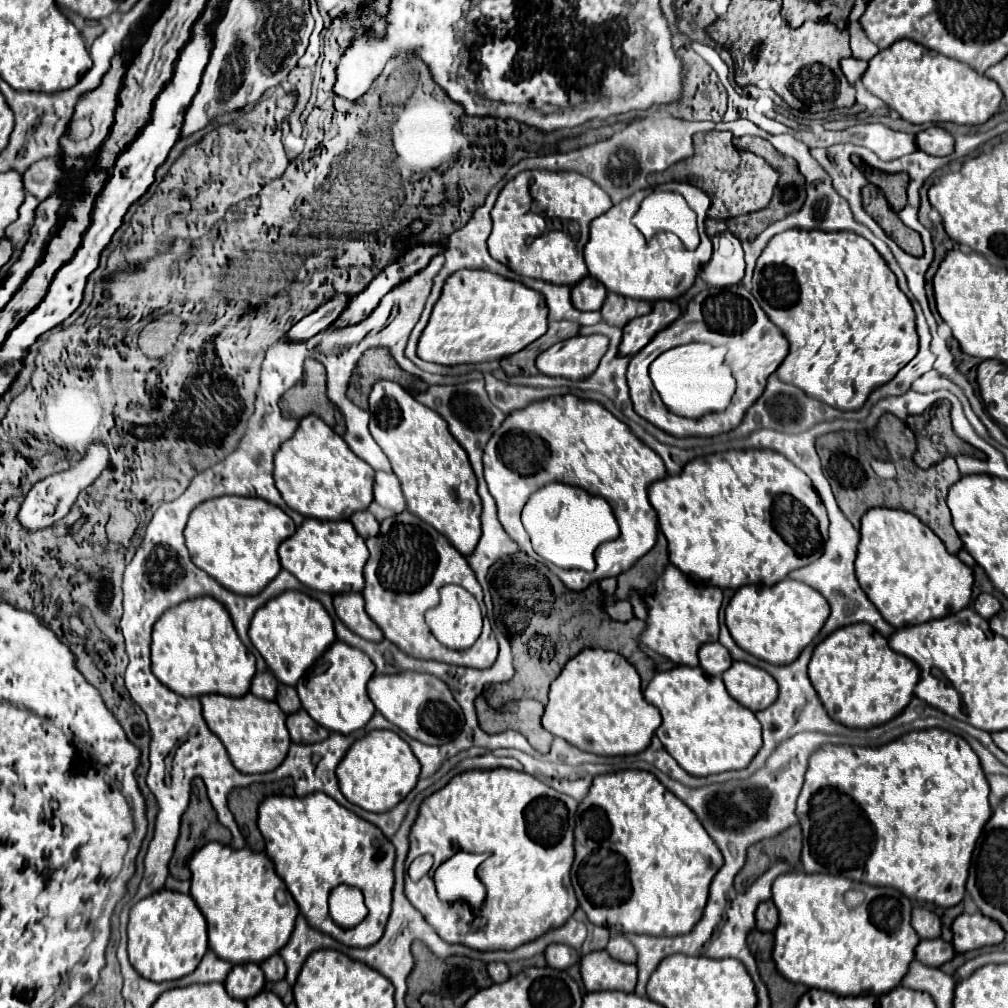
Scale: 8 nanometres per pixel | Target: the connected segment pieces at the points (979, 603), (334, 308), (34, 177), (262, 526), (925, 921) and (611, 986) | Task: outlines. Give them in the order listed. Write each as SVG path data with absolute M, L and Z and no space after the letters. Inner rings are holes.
M979 594L979 596L975 598L975 602L973 602L973 610L975 610L979 616L983 616L985 620L989 620L991 616L995 616L995 614L999 612L999 608L1001 608L999 600L997 600L995 596L991 596L991 594Z
M335 296L333 300L325 302L321 308L317 308L315 312L311 312L303 320L299 320L287 332L287 336L291 340L307 340L307 338L315 336L317 332L331 326L333 320L337 320L337 316L341 316L341 312L345 310L345 304L349 304L349 300L351 300L351 296Z
M57 156L37 160L23 174L23 186L37 200L45 200L53 188L57 188L57 176L61 176L61 168L57 168Z
M219 496L201 502L187 520L185 542L191 560L235 594L259 594L281 570L277 548L295 532L293 520L263 498Z
M913 904L913 928L921 938L937 938L941 934L939 916L921 904Z
M595 950L581 958L581 978L587 992L633 992L637 982L637 968L635 964L621 964L619 960L613 960L605 950Z

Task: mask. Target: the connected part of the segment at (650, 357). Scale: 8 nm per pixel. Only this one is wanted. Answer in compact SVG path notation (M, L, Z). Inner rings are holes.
M741 284L729 286L729 288L707 288L699 292L689 304L685 314L681 314L671 326L663 328L655 334L655 338L641 348L629 362L627 368L627 382L631 388L631 400L635 406L635 412L655 424L657 428L673 434L673 436L715 436L721 432L729 432L735 428L747 408L761 396L767 378L779 368L783 358L789 352L789 342L781 334L781 330L771 324L767 314L761 310L759 302L753 298L753 294L743 288ZM689 342L705 342L713 346L727 346L727 366L733 372L733 378L737 380L737 392L733 394L733 400L725 412L711 412L709 416L701 416L701 420L681 420L681 416L673 416L661 404L661 398L657 392L653 392L653 384L649 384L649 364L663 352L681 344Z

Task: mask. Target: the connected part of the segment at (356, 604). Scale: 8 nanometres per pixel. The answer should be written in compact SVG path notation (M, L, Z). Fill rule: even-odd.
M361 592L337 594L333 598L333 604L335 604L337 616L341 618L341 622L351 632L355 632L359 636L365 636L365 640L371 640L371 642L381 642L383 640L383 632L365 612L365 602L363 602Z

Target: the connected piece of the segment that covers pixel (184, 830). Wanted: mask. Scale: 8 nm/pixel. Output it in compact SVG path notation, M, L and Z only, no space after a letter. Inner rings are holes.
M197 778L197 780L193 782L193 792L191 792L189 808L185 810L185 814L183 814L183 818L181 818L179 838L177 838L177 844L175 844L175 852L173 852L171 860L169 860L169 874L171 874L173 878L179 878L179 880L189 880L189 878L191 878L191 872L189 872L189 868L185 868L187 862L189 862L189 858L191 858L193 852L197 852L203 844L213 842L213 840L217 840L217 842L221 842L221 844L229 844L229 842L231 842L231 832L229 832L225 826L221 826L221 822L217 820L217 814L215 814L215 810L213 810L213 806L211 806L209 798L207 798L207 794L205 794L205 786L203 786L203 782Z

